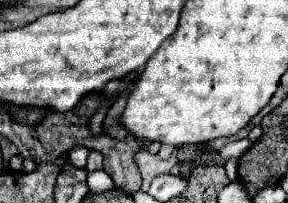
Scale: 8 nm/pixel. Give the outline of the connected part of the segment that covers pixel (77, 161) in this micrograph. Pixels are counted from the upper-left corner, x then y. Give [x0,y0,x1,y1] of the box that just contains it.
[70,148,88,168]

